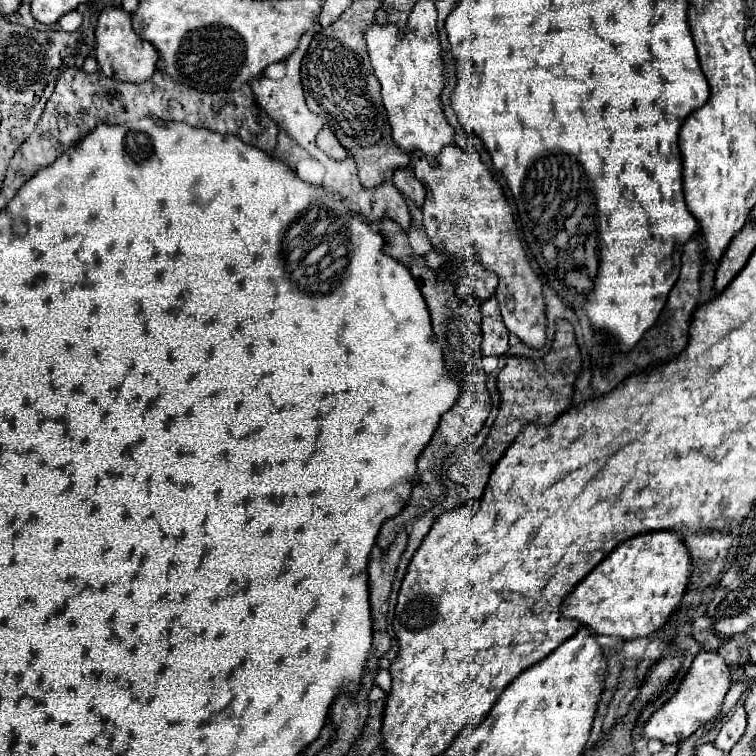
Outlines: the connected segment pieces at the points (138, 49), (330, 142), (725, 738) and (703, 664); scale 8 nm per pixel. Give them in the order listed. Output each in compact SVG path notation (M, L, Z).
M109 6L97 20L97 62L105 76L121 82L145 82L153 76L159 62L159 52L147 40L139 38L131 28L131 14L119 6Z
M323 126L321 132L317 134L317 146L319 146L327 156L331 156L331 158L335 158L335 160L345 160L345 158L349 158L349 152L339 144L339 140L333 136L333 132L331 132L329 126Z
M737 704L735 710L733 710L733 714L731 714L731 718L727 718L727 720L723 722L723 726L721 726L721 730L719 730L719 734L717 734L715 742L713 742L715 748L719 748L719 750L723 750L723 752L731 752L731 748L733 748L733 746L739 742L739 738L743 736L745 726L747 726L747 714L745 714L743 706Z
M707 650L699 652L691 664L691 670L681 682L677 694L667 704L663 704L663 708L657 710L645 724L643 728L645 738L657 738L663 744L681 744L683 740L693 736L701 726L719 716L729 686L731 686L731 666L727 666L727 662L717 652Z

